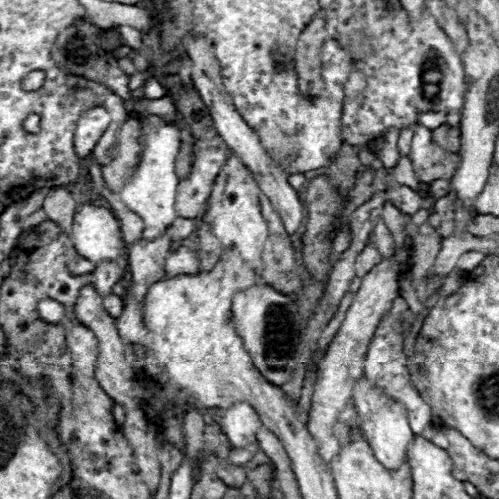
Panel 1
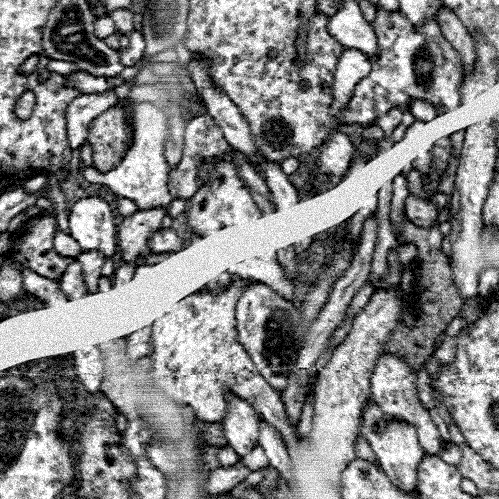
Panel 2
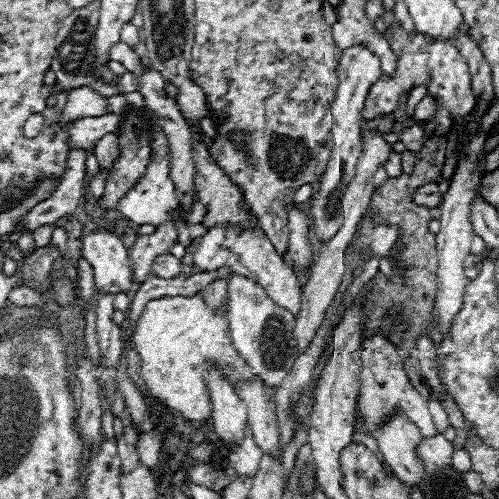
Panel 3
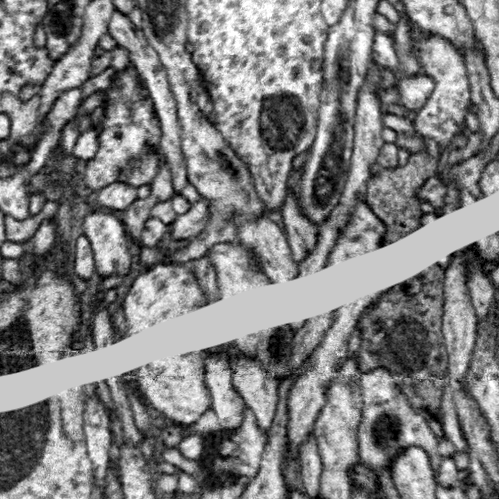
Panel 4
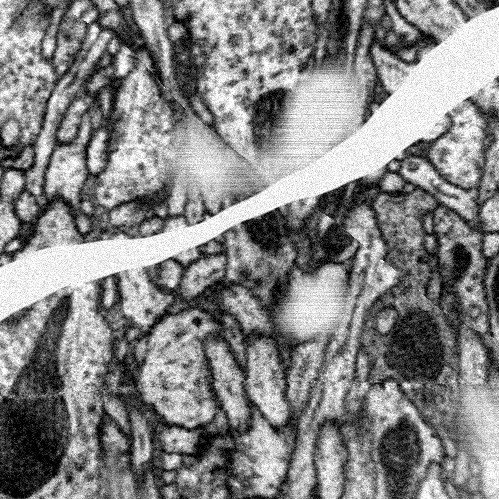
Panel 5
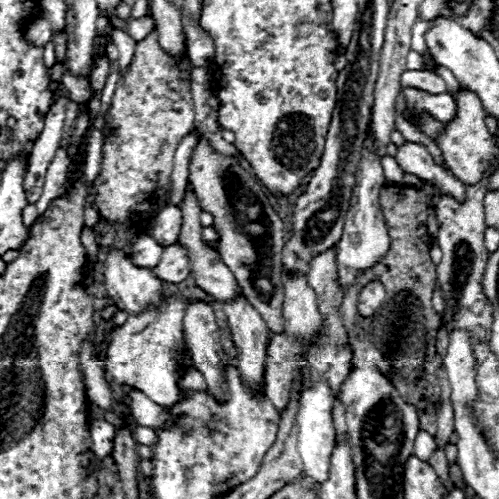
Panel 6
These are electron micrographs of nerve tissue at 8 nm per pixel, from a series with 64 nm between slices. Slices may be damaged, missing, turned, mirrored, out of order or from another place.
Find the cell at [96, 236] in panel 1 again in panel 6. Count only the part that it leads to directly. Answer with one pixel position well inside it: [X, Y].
[132, 289]

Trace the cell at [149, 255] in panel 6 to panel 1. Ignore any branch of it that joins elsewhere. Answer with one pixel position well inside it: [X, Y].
[184, 262]

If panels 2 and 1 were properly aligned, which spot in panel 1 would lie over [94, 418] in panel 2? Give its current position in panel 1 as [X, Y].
[92, 414]

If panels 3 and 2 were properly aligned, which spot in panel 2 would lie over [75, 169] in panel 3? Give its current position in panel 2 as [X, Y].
[68, 148]

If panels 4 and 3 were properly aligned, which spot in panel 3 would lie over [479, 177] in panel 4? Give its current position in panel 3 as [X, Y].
[484, 183]

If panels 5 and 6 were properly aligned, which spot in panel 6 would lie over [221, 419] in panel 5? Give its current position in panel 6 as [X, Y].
[206, 401]

